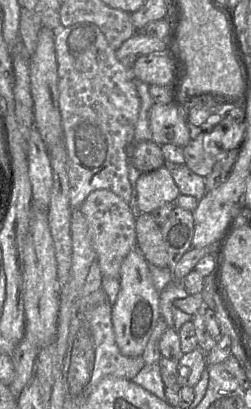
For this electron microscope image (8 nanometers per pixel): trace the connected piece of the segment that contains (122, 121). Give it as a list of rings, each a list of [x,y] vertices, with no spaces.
[[[79,22],[67,27],[61,26],[58,30],[56,30],[54,44],[58,64],[59,109],[64,131],[64,143],[67,149],[67,172],[71,210],[80,208],[88,195],[99,189],[110,190],[122,198],[126,203],[129,203],[131,201],[132,189],[128,178],[127,146],[129,146],[129,144],[133,141],[135,126],[140,109],[140,98],[134,84],[135,77],[133,75],[132,67],[124,66],[117,59],[116,50],[109,45],[101,30],[90,22]]]

